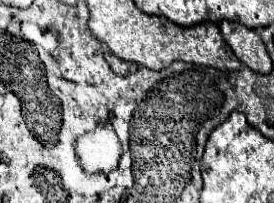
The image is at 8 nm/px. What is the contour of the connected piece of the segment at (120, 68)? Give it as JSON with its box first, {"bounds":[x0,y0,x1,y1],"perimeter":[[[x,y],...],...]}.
{"bounds":[105,52,131,76],"perimeter":[[[105,52],[105,58],[107,58],[107,62],[109,62],[109,66],[111,66],[111,70],[113,70],[115,74],[119,74],[119,76],[127,76],[127,74],[129,74],[131,62],[117,58],[113,52]]]}

